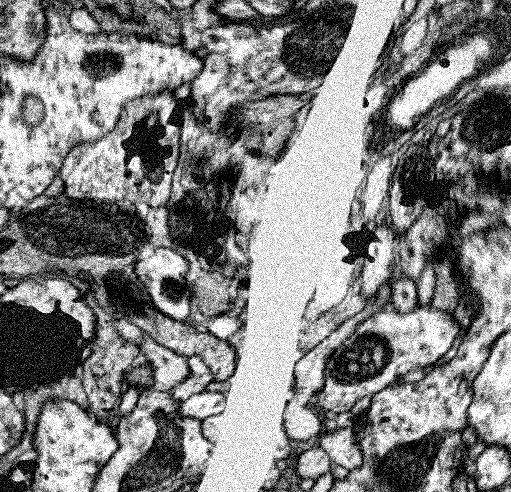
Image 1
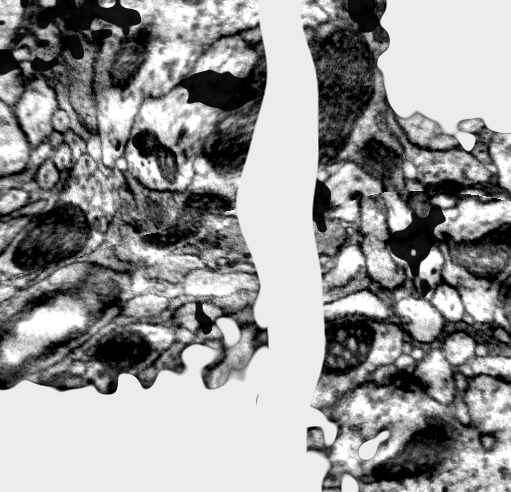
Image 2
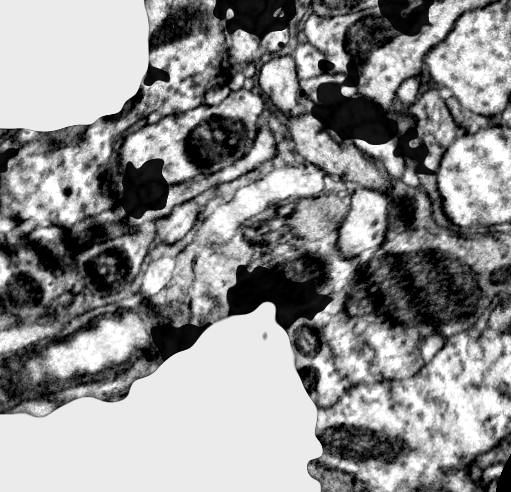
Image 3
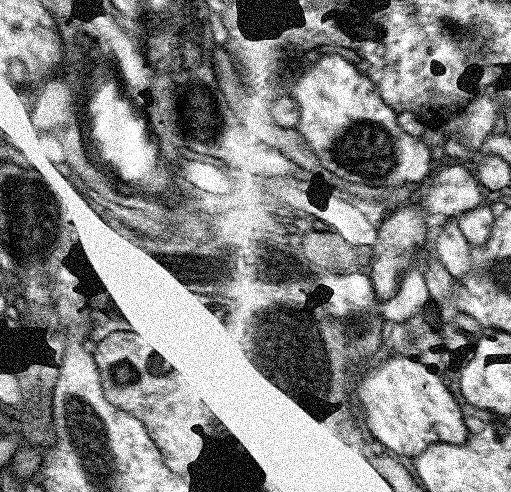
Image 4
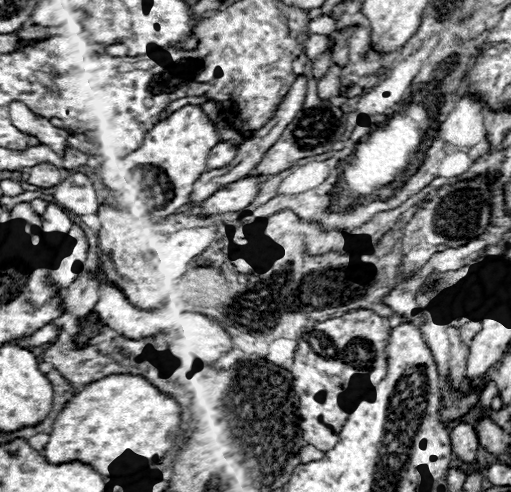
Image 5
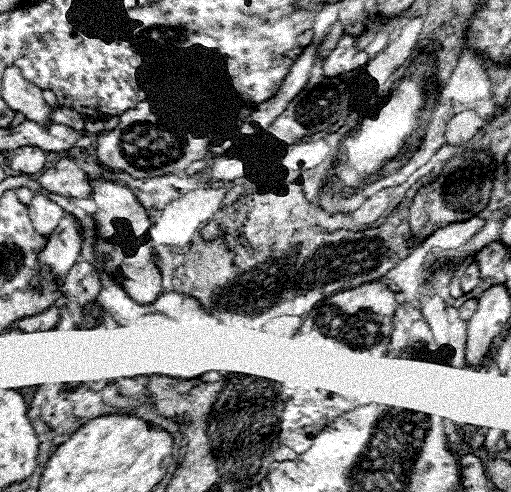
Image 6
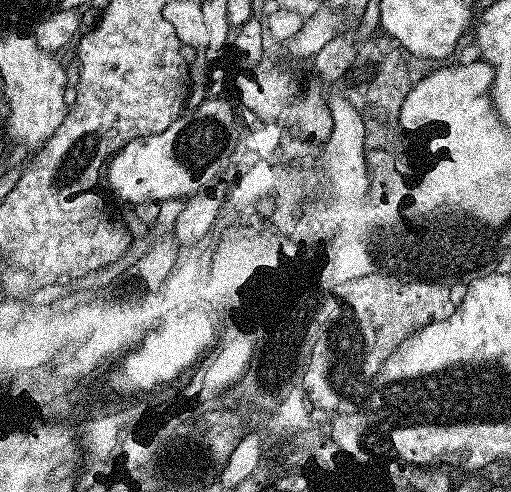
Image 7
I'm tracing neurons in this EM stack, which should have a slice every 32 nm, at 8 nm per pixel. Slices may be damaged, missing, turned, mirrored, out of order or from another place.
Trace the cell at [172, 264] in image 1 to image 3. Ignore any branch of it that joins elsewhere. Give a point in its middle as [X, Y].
[364, 229]

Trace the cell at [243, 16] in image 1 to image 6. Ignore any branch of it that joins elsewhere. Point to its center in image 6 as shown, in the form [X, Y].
[470, 279]

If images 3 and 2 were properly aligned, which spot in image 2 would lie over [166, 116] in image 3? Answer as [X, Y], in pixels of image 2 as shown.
[333, 408]

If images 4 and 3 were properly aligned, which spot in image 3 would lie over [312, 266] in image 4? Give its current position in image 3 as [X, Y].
[329, 239]

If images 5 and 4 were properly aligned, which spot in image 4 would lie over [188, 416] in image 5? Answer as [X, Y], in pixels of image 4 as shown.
[355, 396]

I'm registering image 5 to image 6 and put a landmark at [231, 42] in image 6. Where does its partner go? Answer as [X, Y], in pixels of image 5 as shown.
[245, 65]

